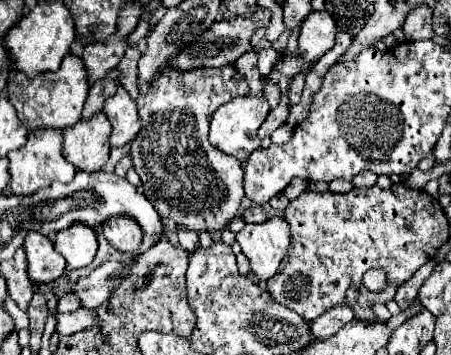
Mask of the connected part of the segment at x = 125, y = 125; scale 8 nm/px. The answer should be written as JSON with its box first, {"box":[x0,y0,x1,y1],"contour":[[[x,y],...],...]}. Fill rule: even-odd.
{"box":[103,87,141,147],"contour":[[[119,87],[117,93],[105,101],[103,111],[113,125],[113,133],[109,137],[111,147],[125,147],[127,143],[131,143],[141,129],[141,119],[137,113],[137,105],[129,97],[129,93]]]}

